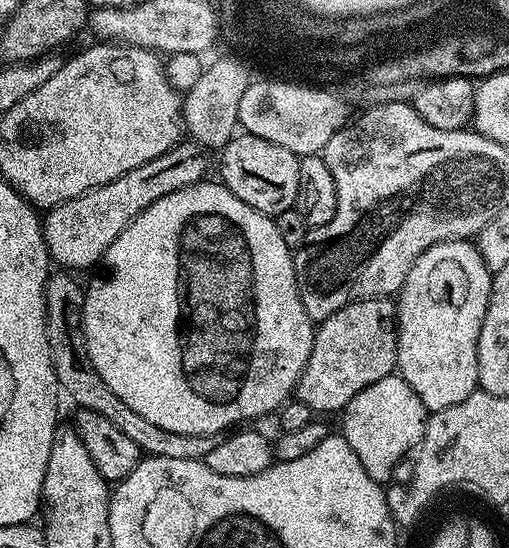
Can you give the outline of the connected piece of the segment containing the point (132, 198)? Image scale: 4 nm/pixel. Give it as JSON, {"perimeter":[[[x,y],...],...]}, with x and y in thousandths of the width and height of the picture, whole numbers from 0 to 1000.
{"perimeter":[[[356,259],[326,281],[240,318],[224,332],[92,381],[83,407],[96,469],[108,480],[112,474],[118,480],[112,484],[126,493],[187,491],[204,473],[208,456],[216,456],[216,442],[224,442],[287,376],[310,369],[310,361],[326,361],[326,354],[342,354],[342,347],[391,336],[407,323],[401,319],[409,314],[409,292],[401,285],[407,285],[403,272],[391,263]]]}

